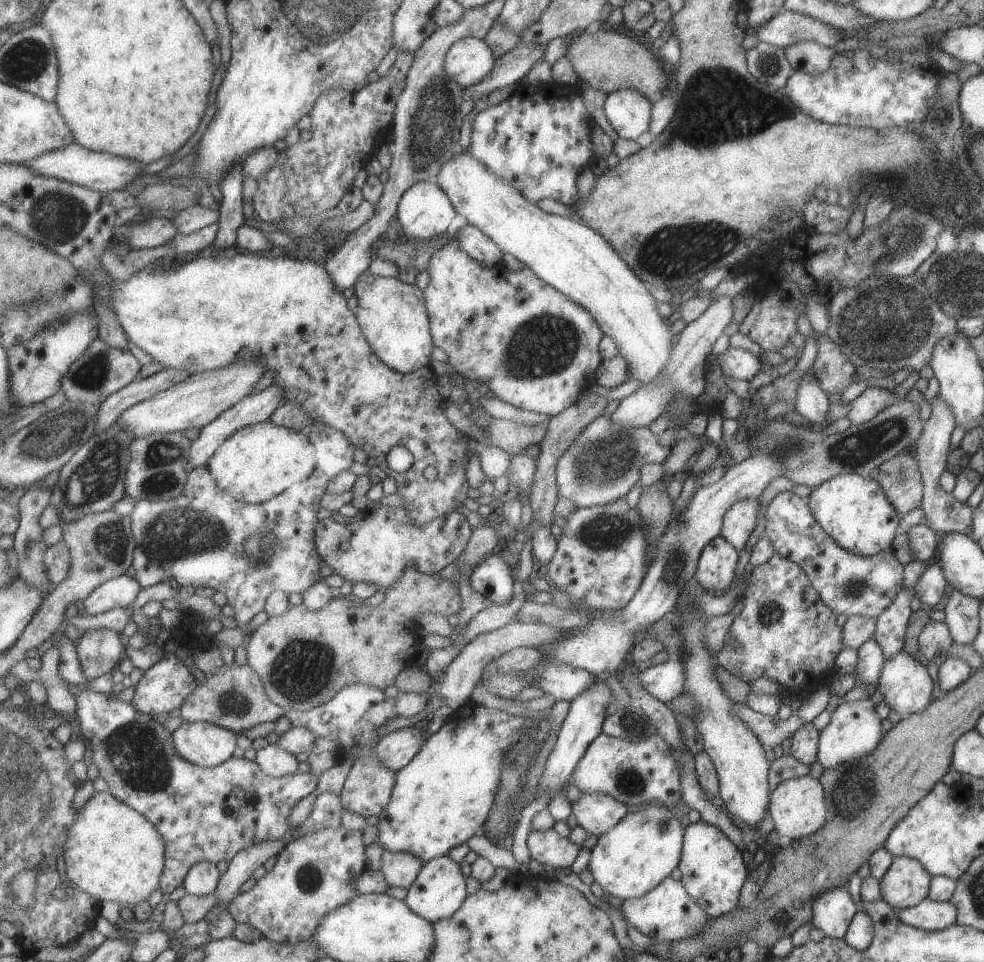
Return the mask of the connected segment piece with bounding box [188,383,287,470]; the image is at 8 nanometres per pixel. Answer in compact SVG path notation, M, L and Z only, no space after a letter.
M277 383L260 391L257 394L247 395L241 402L238 402L234 407L226 410L217 420L210 422L205 428L202 428L199 437L192 441L190 450L190 470L197 467L207 467L213 455L220 450L228 438L231 438L238 430L249 425L269 421L272 414L282 405L285 404L284 388Z

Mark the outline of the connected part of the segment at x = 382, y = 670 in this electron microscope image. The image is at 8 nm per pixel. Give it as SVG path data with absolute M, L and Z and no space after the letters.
M409 570L404 575L400 581L393 584L385 590L386 597L384 601L379 604L379 606L367 605L365 603L361 605L356 605L353 601L349 601L345 595L341 594L341 590L338 589L336 597L322 609L312 611L308 609L305 604L293 605L285 614L281 616L268 617L267 622L259 625L256 630L251 633L249 638L247 650L247 663L251 665L257 674L264 681L265 690L269 695L269 698L279 706L286 709L295 709L296 711L308 711L324 704L327 704L330 700L333 700L337 693L347 685L363 683L368 685L376 686L377 688L387 690L389 686L395 685L398 676L409 667L417 665L417 658L419 658L419 646L421 646L421 636L415 632L417 630L417 622L415 618L421 614L421 612L431 612L433 614L441 614L442 616L451 616L451 614L461 614L463 610L463 600L461 600L461 594L459 594L459 584L454 578L441 578L439 573L434 575L428 575L420 570Z

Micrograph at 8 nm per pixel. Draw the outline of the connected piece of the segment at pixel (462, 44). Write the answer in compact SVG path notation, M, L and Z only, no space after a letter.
M465 37L449 49L446 71L465 89L479 84L497 64L496 53L485 39Z

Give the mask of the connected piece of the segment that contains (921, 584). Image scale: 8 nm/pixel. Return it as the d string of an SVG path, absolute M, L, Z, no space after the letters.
M937 563L927 566L918 577L914 585L914 596L920 602L921 606L932 607L943 594L948 584Z

